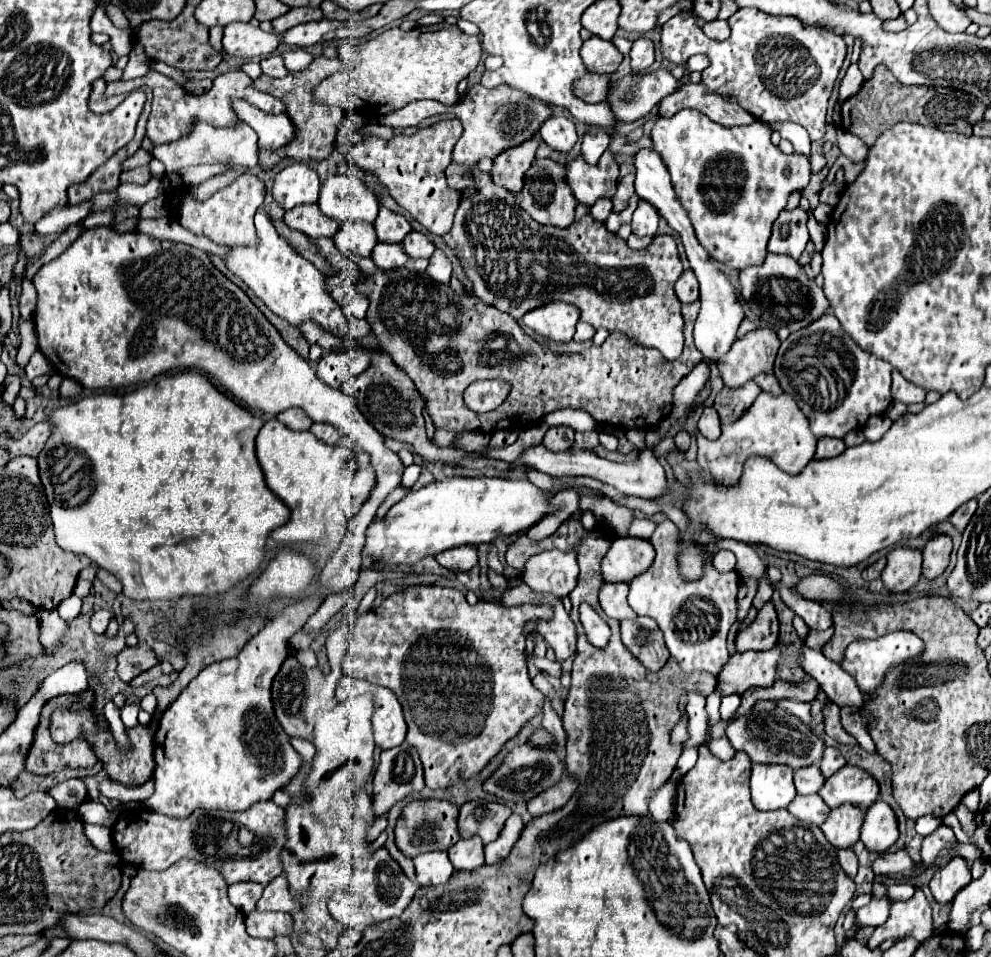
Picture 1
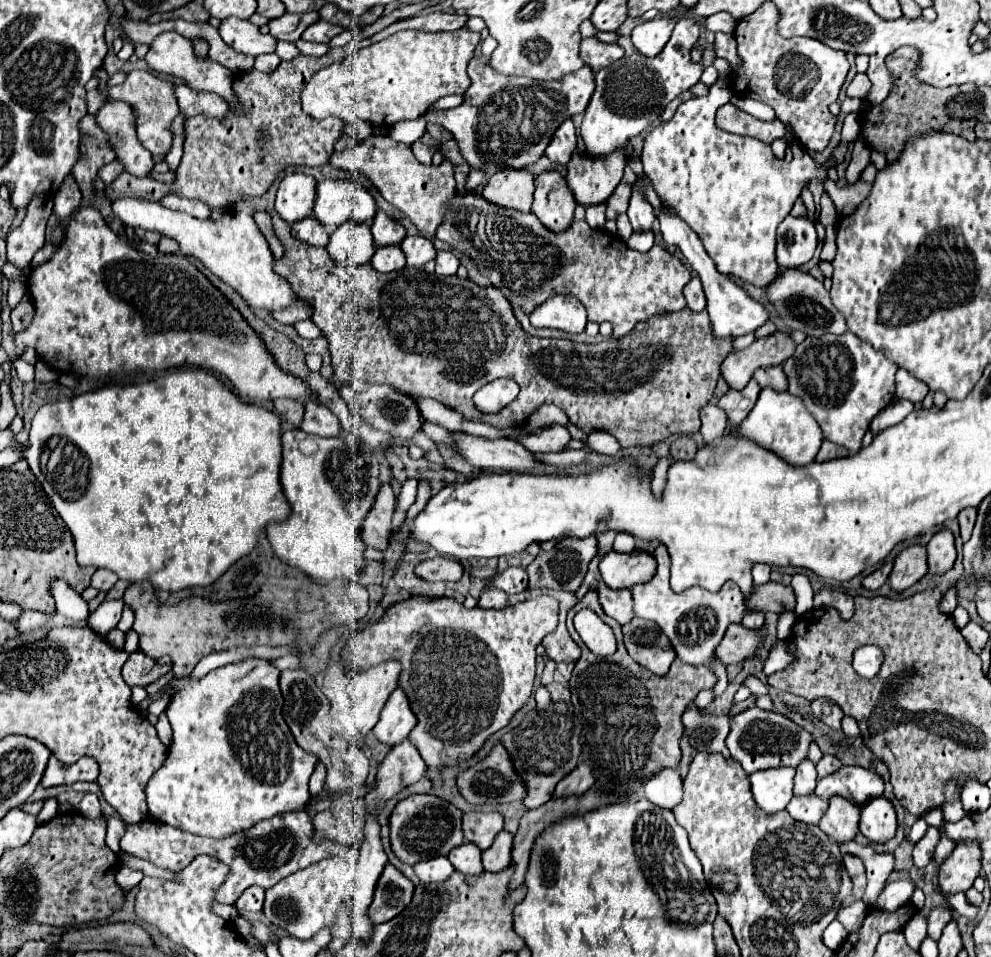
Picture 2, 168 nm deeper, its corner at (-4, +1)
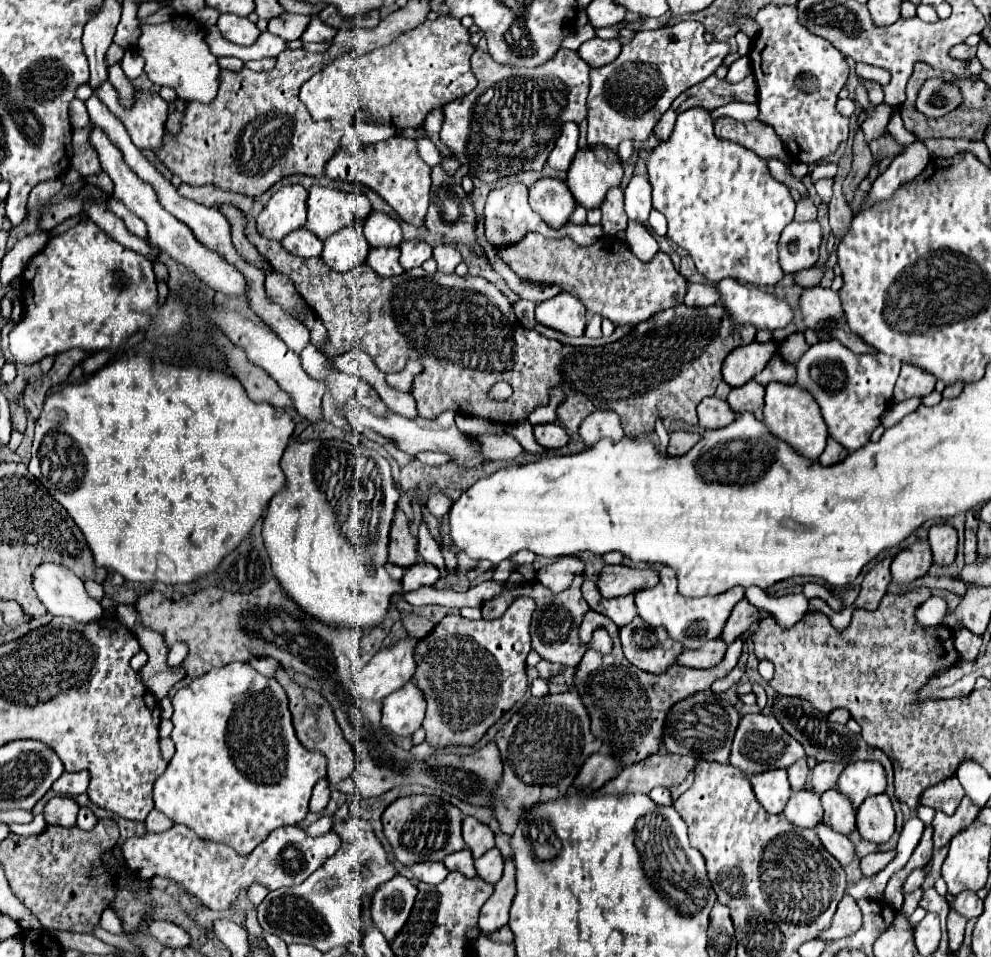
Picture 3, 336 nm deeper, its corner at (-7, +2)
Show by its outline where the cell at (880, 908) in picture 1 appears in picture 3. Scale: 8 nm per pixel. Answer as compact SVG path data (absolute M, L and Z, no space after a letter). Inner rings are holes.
M917 869L917 871L913 871L913 873L911 873L911 875L905 879L905 883L903 883L903 887L901 887L901 893L903 893L903 895L907 895L907 893L913 893L913 891L917 891L917 889L921 887L923 879L925 879L925 873L923 873L923 869Z

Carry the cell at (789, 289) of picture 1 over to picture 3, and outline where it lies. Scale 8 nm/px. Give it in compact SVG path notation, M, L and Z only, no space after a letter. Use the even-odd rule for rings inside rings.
M821 285L805 287L799 297L799 309L803 313L805 327L817 331L819 339L837 339L855 353L875 351L849 329L839 295L835 291Z

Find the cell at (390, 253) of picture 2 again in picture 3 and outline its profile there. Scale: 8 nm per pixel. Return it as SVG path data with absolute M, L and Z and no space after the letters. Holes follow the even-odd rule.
M399 247L371 249L369 255L367 255L367 265L379 277L393 277L393 275L401 275L403 273L403 267L399 263Z

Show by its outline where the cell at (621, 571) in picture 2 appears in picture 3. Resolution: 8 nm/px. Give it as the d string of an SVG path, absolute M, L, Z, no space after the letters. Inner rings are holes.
M605 565L599 573L597 585L603 597L621 597L637 593L647 587L655 587L659 575L653 569L637 569L629 565Z

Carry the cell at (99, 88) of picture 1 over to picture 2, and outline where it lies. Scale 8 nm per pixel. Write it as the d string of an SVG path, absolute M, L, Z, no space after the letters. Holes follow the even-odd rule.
M86 114L84 120L80 120L80 160L76 162L76 166L72 168L72 174L76 172L76 182L78 178L84 178L82 182L78 182L82 196L84 198L94 198L96 192L92 192L92 182L96 180L98 170L104 164L110 164L116 154L112 152L112 148L108 146L108 140L104 136L104 132L98 132L98 124L94 122L92 114Z

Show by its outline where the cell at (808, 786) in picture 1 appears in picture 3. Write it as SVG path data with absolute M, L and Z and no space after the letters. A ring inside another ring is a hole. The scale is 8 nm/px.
M801 759L801 761L793 763L793 765L787 769L787 773L789 773L791 789L793 789L793 791L801 791L801 789L805 787L807 779L809 779L809 767L807 767L805 759Z

